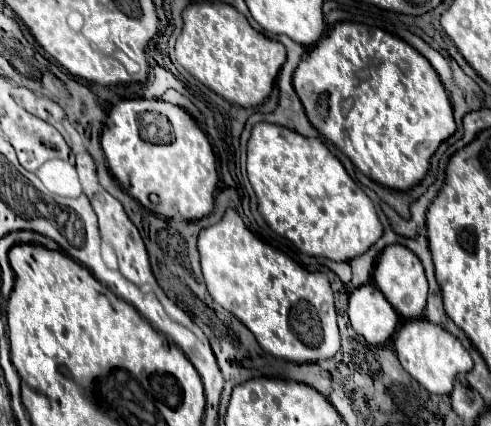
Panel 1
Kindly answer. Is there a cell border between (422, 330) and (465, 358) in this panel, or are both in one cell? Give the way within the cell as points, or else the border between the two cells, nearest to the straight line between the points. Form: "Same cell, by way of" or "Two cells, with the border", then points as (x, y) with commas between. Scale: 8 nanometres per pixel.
Same cell, by way of (445, 342)

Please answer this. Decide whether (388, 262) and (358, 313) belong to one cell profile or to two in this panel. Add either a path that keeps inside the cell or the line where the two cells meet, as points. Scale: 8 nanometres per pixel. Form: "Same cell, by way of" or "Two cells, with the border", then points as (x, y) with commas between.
Two cells, with the border (372, 281), (381, 290), (381, 293), (383, 293), (385, 299), (389, 301), (389, 303), (393, 306), (393, 309), (397, 311), (402, 320)

